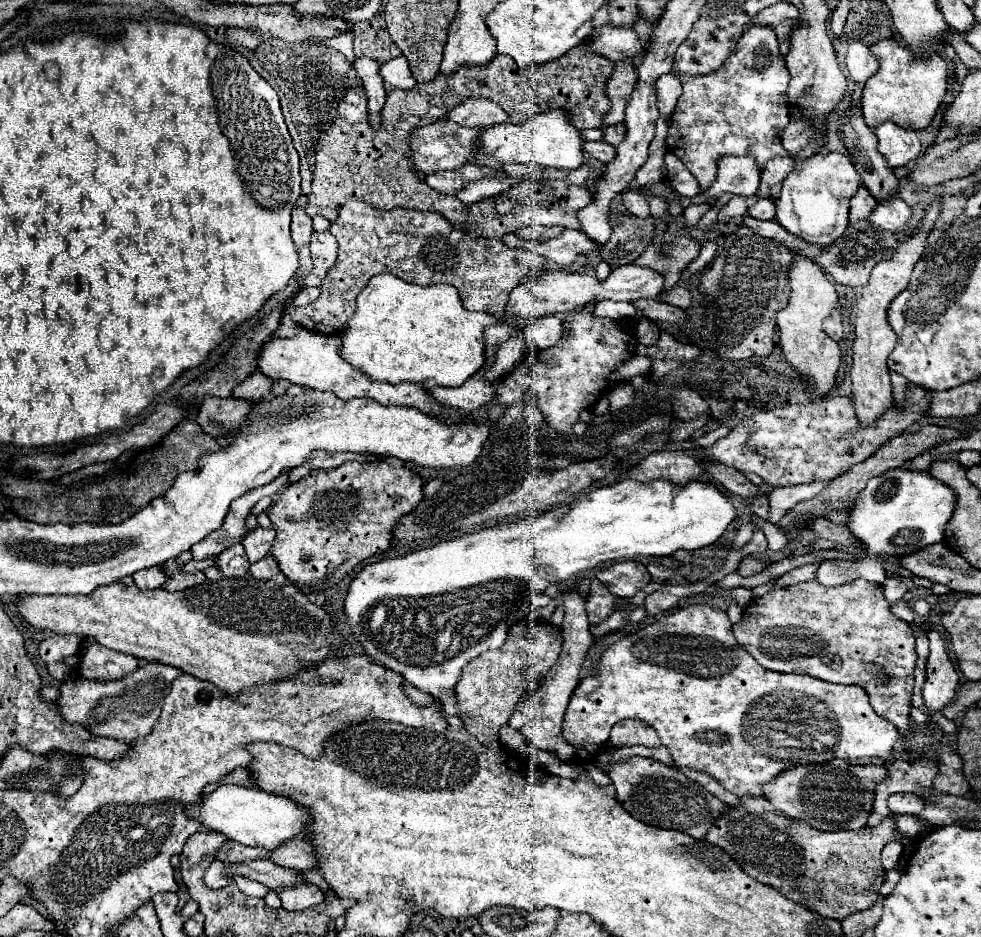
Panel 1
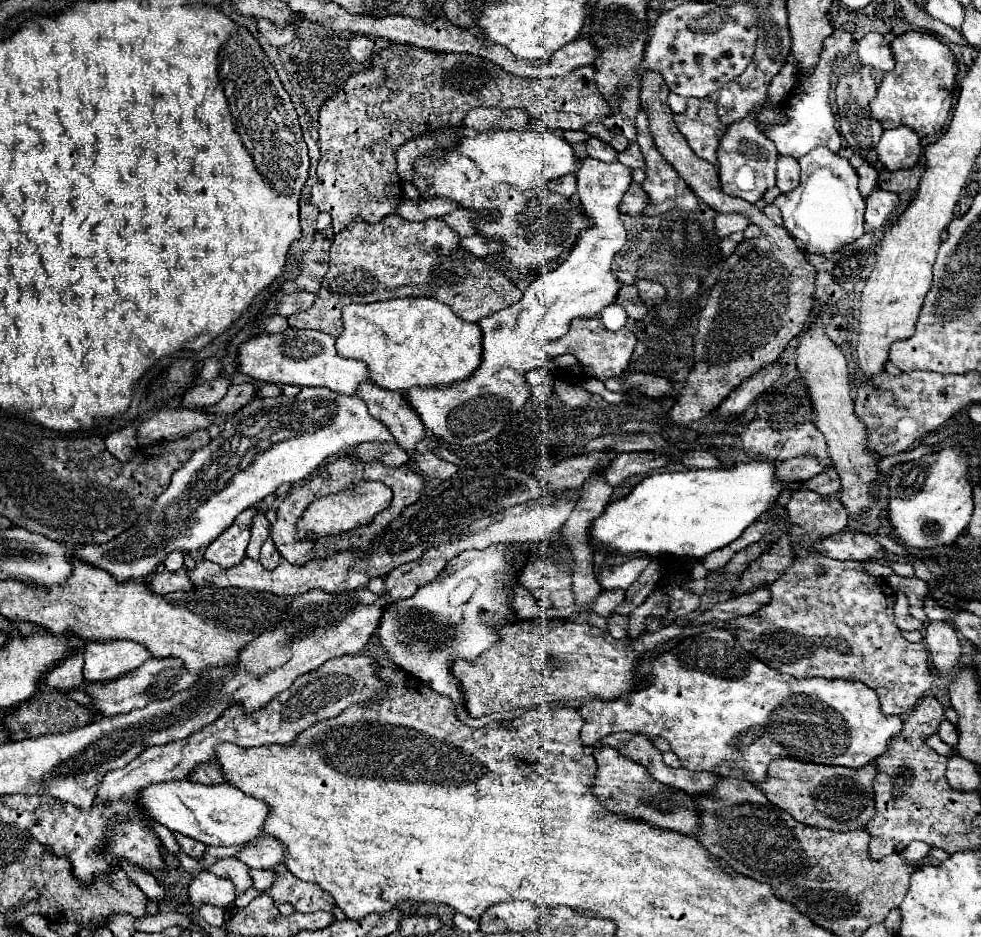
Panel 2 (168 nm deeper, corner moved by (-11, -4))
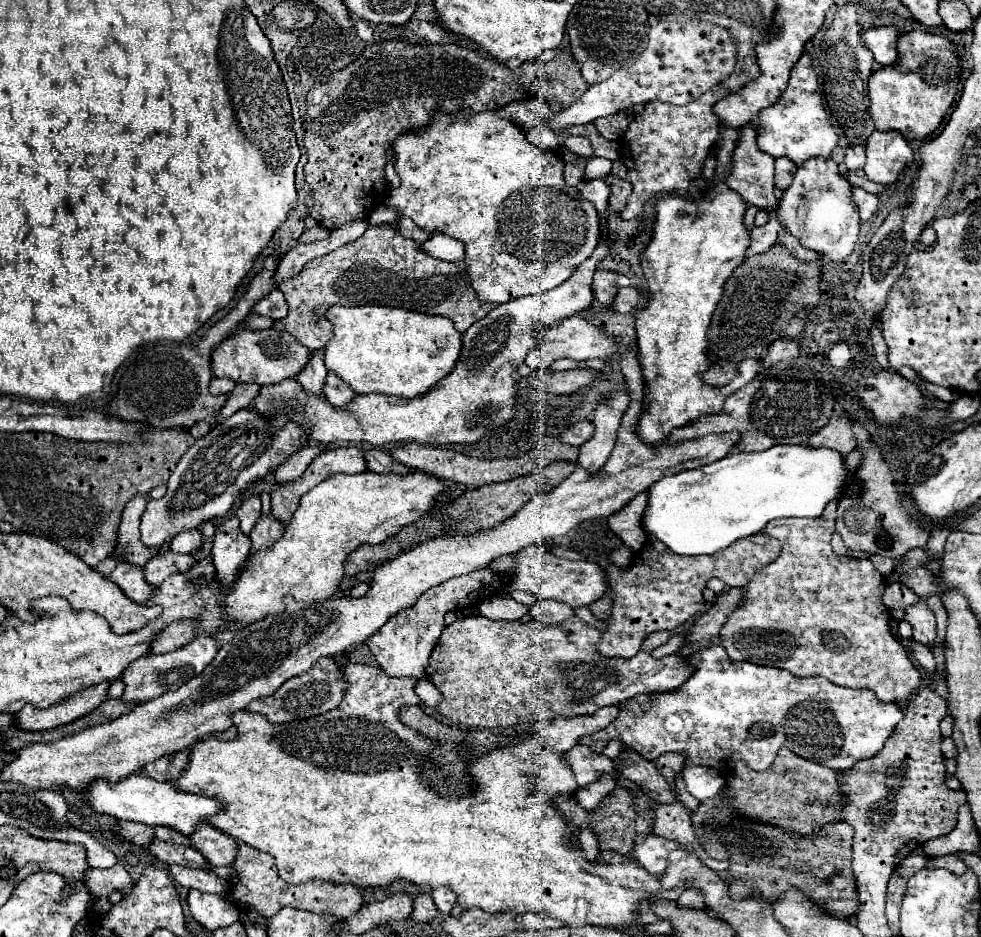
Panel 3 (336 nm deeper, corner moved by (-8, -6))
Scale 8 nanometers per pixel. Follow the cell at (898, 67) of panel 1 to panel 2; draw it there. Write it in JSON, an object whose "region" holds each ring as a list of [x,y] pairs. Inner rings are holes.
{"region":[[[907,32],[891,42],[895,68],[883,76],[877,96],[871,102],[871,116],[885,128],[901,124],[913,128],[921,138],[939,134],[951,112],[951,96],[957,76],[955,54],[929,32]]]}

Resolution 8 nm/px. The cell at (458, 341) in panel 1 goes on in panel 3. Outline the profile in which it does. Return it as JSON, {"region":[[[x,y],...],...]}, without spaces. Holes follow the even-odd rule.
{"region":[[[332,306],[328,308],[332,338],[326,344],[326,368],[340,376],[356,394],[382,392],[398,398],[414,398],[432,388],[456,364],[462,348],[462,334],[444,316],[426,316],[404,308],[384,306]]]}

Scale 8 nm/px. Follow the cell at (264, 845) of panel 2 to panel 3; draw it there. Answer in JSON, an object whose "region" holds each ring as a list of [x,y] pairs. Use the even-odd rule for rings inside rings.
{"region":[[[208,824],[196,826],[188,838],[190,844],[214,866],[228,866],[232,858],[236,858],[236,840]]]}

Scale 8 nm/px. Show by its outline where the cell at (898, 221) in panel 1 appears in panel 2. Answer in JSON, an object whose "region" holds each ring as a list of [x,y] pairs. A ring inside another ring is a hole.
{"region":[[[875,190],[867,198],[867,210],[865,210],[865,222],[871,228],[883,228],[887,220],[891,220],[893,212],[901,204],[899,196],[895,192],[885,192],[885,190]]]}

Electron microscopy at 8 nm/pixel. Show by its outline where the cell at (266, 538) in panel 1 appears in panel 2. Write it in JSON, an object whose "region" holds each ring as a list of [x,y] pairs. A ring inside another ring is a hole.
{"region":[[[257,514],[253,520],[253,526],[251,526],[251,540],[247,546],[247,556],[253,560],[259,560],[259,550],[269,536],[271,536],[271,524],[267,522],[267,518],[263,514]]]}

